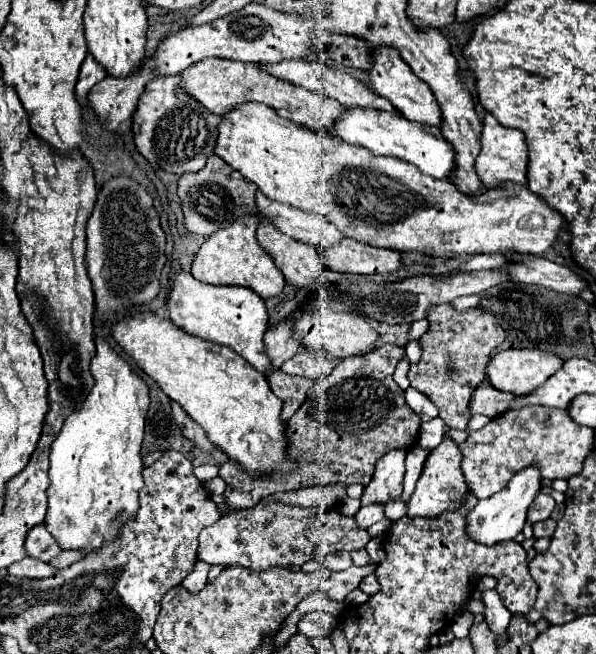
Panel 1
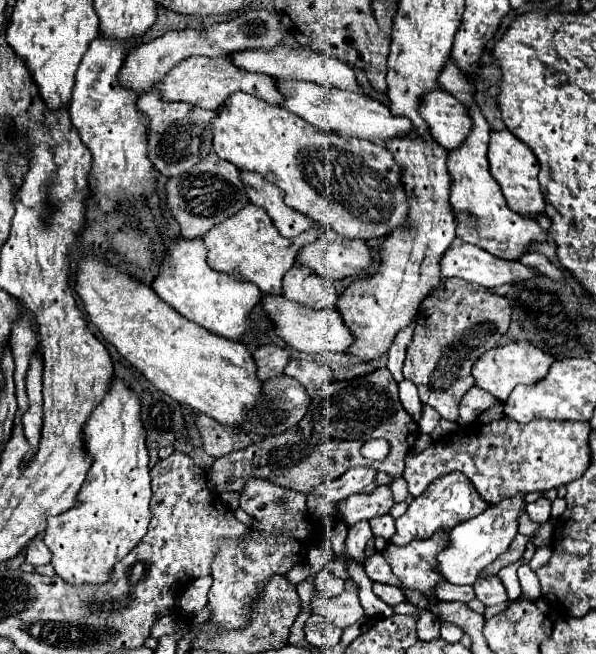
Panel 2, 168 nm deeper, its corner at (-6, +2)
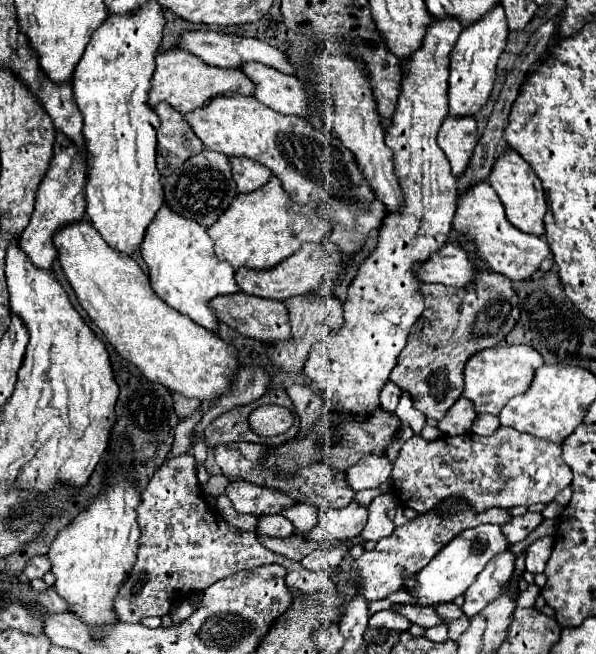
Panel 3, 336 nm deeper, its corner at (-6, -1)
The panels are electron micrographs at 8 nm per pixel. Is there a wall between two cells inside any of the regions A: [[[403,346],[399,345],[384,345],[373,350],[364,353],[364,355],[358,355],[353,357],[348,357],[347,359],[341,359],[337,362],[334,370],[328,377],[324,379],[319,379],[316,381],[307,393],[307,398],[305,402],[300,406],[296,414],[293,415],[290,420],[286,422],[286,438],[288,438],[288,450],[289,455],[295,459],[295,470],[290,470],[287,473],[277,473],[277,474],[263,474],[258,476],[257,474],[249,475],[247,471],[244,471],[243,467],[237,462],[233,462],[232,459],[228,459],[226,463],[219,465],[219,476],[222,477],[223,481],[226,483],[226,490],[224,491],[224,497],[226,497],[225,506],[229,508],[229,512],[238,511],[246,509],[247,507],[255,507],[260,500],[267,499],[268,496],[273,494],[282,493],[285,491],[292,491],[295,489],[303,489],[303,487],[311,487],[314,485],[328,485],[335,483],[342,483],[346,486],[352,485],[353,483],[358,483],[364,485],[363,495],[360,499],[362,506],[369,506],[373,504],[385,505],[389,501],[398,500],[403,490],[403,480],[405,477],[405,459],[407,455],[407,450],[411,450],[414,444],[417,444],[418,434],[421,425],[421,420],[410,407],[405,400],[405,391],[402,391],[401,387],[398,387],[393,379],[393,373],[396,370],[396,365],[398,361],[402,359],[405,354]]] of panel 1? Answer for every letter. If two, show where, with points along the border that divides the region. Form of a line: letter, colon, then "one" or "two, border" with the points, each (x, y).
A: two, border (407, 449), (395, 448), (386, 452), (375, 463), (371, 478), (365, 486)

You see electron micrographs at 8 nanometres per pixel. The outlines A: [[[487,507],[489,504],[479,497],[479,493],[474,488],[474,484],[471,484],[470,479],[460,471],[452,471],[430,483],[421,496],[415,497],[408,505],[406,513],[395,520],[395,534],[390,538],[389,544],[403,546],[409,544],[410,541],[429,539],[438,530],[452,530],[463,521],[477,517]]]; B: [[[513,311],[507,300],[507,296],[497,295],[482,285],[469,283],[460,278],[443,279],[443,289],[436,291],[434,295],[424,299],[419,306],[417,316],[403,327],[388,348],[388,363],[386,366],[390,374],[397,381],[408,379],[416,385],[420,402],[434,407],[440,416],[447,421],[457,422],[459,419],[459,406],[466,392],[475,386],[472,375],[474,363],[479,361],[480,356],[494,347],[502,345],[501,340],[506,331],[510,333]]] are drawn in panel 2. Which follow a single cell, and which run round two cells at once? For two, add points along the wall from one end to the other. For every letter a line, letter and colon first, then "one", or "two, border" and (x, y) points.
A: one
B: two, border (417, 316), (413, 335), (407, 344), (402, 363), (402, 374), (404, 377)

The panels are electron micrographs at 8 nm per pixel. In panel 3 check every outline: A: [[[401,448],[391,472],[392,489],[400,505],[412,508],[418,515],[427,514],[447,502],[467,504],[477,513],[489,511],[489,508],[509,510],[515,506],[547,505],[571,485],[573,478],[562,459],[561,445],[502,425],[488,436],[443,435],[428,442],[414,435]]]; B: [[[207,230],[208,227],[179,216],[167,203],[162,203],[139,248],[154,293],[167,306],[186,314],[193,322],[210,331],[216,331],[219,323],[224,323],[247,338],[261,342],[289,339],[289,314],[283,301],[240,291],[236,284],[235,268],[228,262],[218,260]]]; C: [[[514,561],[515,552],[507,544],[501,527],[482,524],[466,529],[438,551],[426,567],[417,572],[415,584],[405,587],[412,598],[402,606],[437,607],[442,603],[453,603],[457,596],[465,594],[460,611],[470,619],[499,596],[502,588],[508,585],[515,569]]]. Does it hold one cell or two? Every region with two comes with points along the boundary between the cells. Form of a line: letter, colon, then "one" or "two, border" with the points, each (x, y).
A: one
B: two, border (239, 291), (216, 295), (207, 304), (219, 322)
C: two, border (510, 548), (497, 554), (479, 572), (465, 590), (465, 593)

